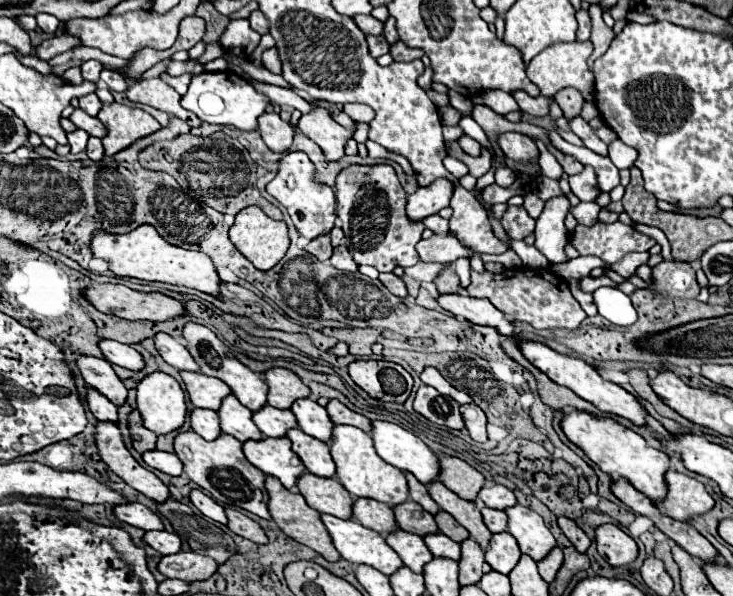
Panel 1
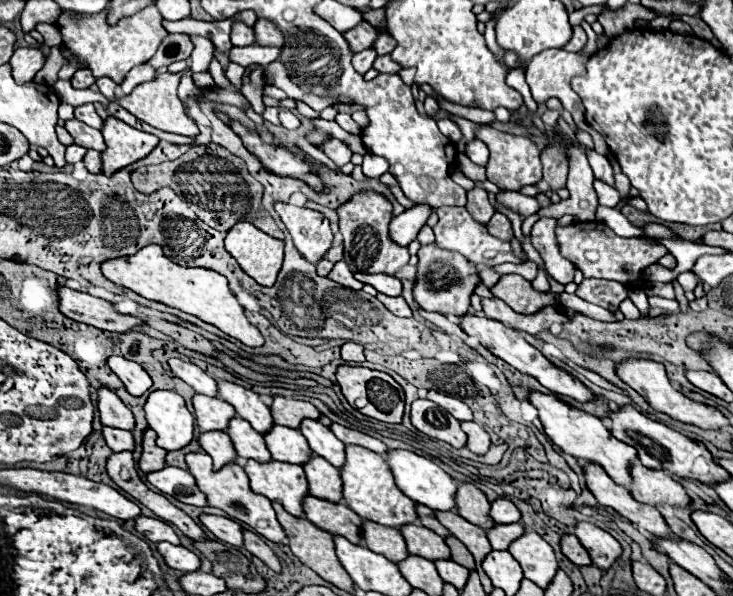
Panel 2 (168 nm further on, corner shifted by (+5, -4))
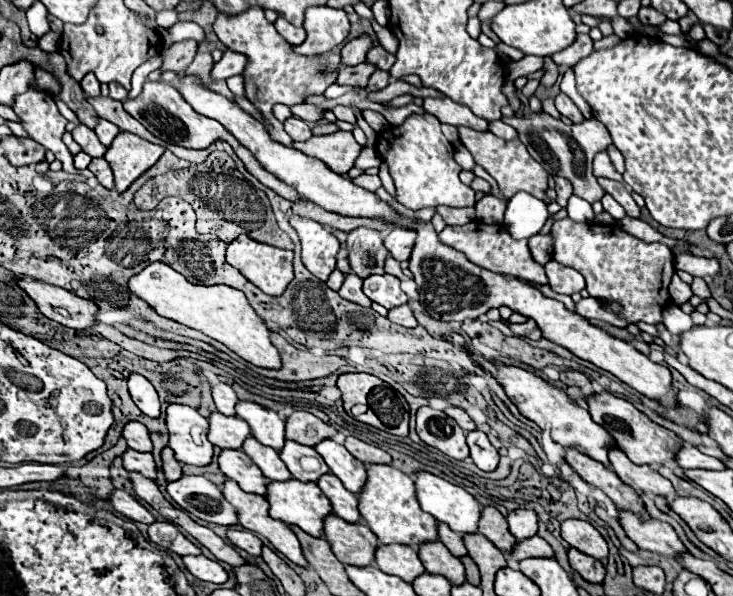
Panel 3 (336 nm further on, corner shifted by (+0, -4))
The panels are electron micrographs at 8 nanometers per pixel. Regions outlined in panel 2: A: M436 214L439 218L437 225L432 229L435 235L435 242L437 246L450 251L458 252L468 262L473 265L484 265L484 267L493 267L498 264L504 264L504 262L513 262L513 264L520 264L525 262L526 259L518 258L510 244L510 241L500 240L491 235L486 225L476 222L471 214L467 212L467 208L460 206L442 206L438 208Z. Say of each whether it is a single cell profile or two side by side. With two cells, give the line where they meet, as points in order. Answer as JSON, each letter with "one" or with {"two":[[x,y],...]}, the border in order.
{"A":"one"}

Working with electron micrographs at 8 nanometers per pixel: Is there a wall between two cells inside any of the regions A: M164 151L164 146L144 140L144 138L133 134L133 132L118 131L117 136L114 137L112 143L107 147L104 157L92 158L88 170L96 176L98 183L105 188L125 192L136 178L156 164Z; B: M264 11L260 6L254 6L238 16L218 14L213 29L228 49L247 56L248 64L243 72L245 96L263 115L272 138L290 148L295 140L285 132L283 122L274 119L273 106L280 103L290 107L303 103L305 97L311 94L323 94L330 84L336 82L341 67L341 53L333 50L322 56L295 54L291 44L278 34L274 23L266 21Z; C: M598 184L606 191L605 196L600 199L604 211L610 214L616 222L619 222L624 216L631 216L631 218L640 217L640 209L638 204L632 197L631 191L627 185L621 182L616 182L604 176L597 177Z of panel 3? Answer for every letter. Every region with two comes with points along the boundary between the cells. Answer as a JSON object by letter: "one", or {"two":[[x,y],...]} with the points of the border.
{"A":{"two":[[102,157],[111,168],[115,188]]},"B":"one","C":{"two":[[606,193],[609,193],[621,205],[626,215]]}}

